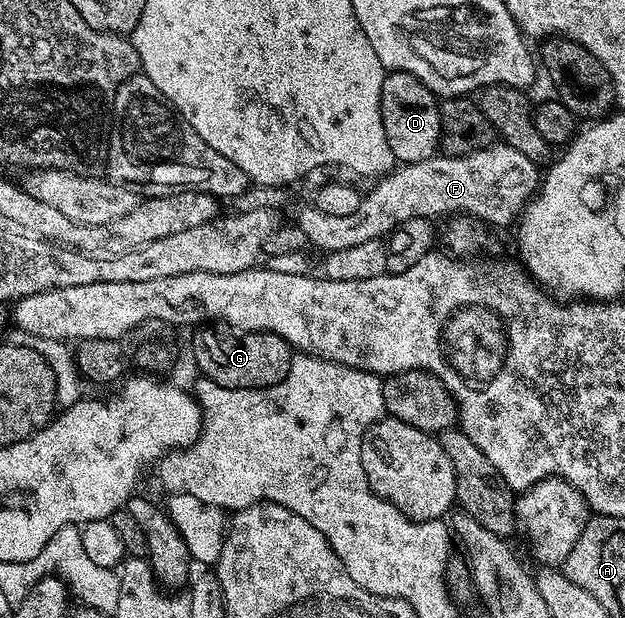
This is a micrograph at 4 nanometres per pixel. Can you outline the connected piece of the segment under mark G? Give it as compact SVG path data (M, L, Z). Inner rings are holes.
M218 321L194 329L192 334L193 358L201 369L200 373L215 384L223 384L223 388L262 390L279 384L287 372L291 372L295 351L278 334L268 334L262 330L240 330Z

